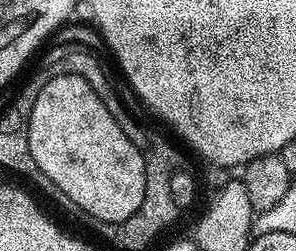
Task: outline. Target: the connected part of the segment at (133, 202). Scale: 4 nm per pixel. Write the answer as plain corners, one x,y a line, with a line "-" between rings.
64,74
63,77
52,78
40,94
36,94
36,102
32,106
30,125
28,126
28,142
31,146
32,158
36,166
52,182
56,182
59,193
67,196
82,212
87,212
99,225
120,224
140,210
140,202
144,202
146,189
146,165
143,149
137,148
120,130
116,118
108,110
108,106
92,90
90,83
76,74

